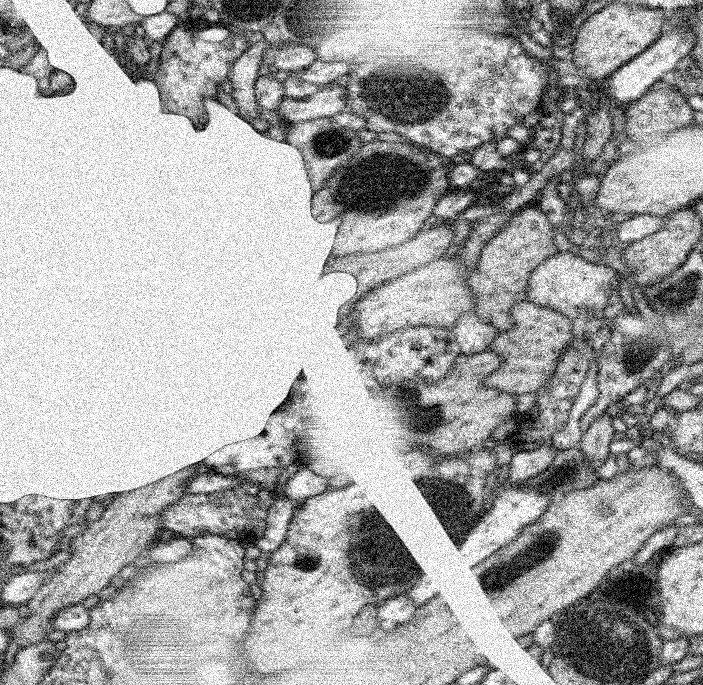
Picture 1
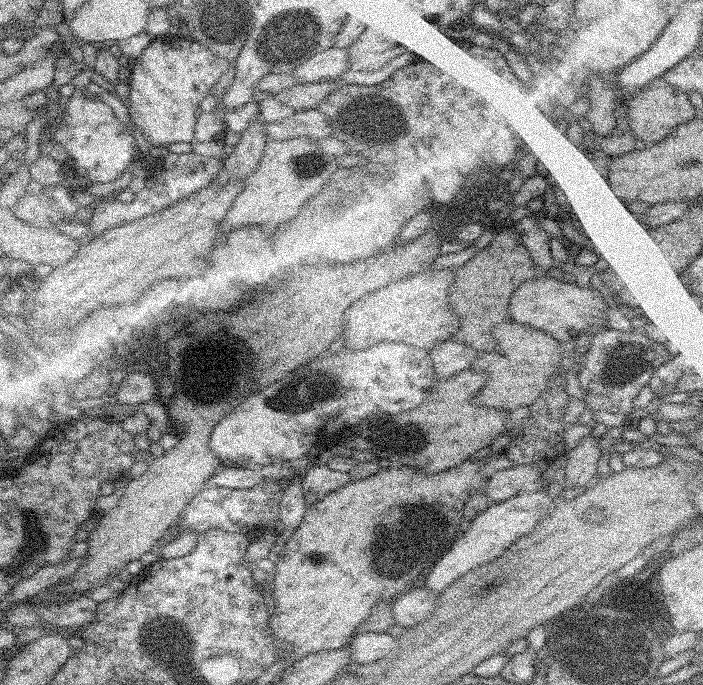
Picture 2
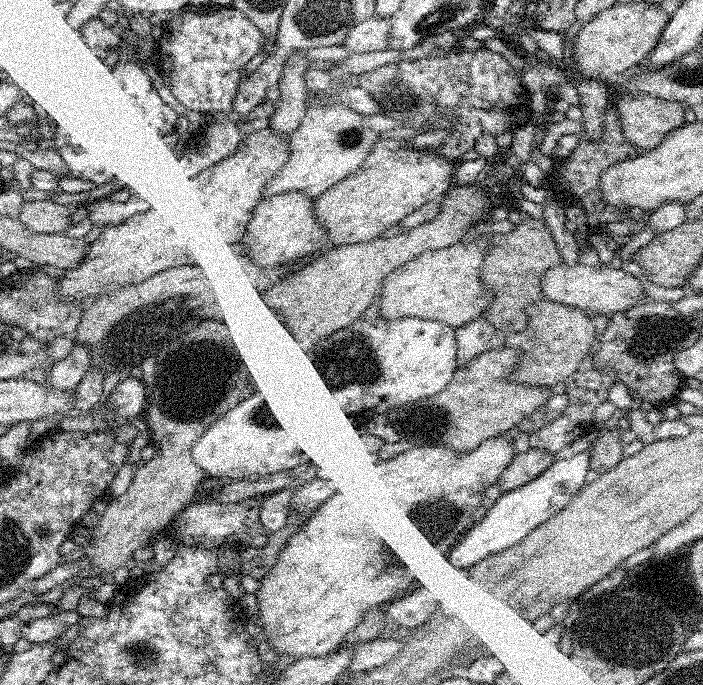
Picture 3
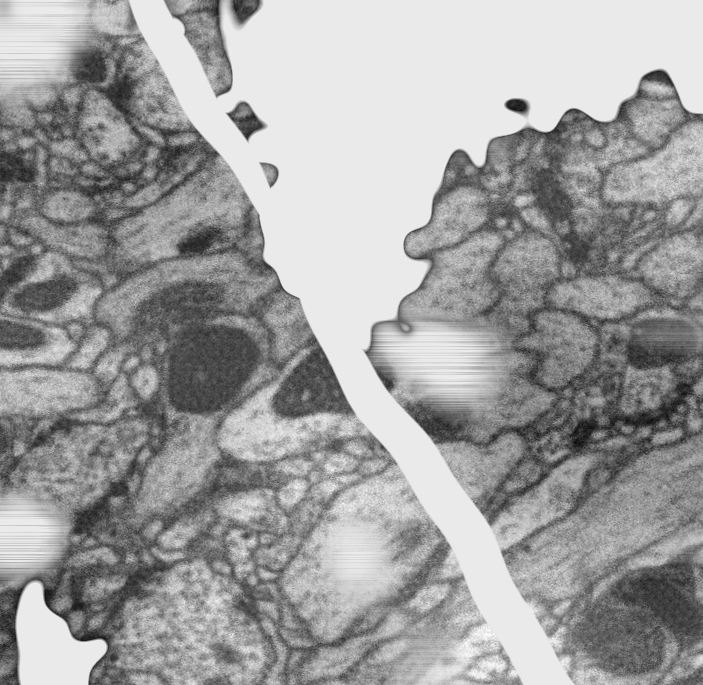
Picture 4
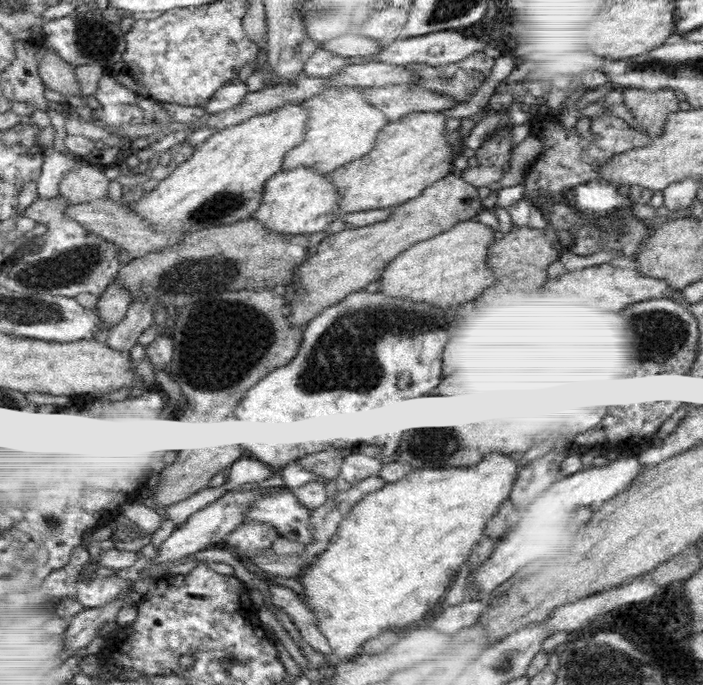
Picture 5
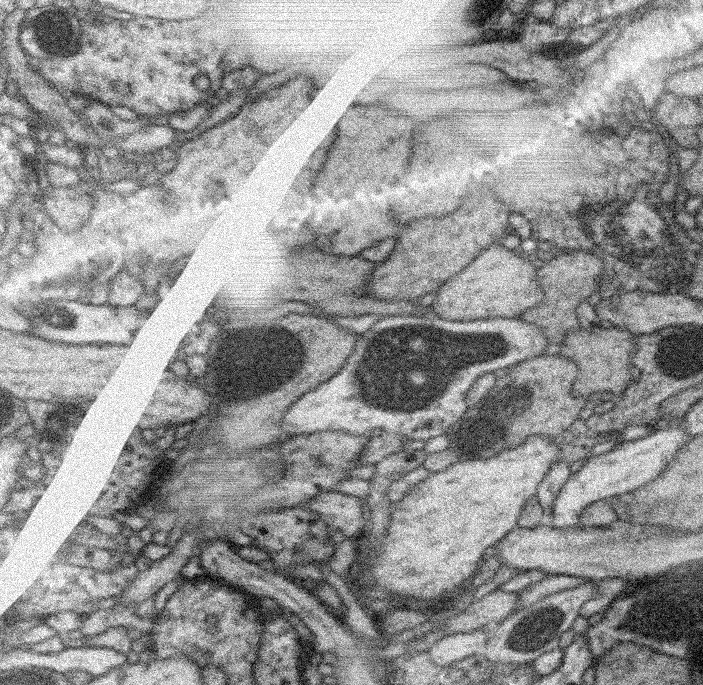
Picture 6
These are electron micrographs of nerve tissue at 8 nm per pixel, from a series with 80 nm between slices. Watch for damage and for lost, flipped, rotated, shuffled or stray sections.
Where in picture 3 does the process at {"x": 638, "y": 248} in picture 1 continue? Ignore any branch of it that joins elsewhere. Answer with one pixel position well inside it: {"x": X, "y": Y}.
{"x": 667, "y": 261}

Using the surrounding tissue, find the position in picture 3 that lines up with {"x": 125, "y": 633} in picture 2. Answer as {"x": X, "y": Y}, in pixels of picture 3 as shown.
{"x": 104, "y": 648}

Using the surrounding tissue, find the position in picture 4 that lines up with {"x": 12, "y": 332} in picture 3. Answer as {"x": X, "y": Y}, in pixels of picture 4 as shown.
{"x": 23, "y": 321}

